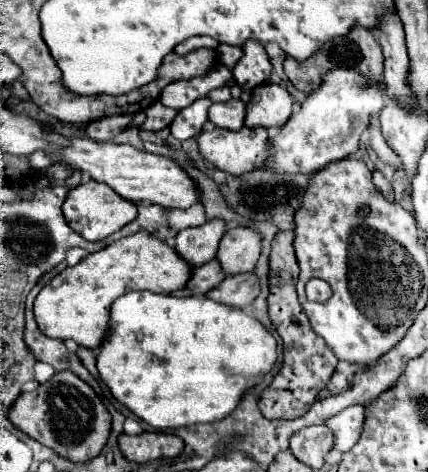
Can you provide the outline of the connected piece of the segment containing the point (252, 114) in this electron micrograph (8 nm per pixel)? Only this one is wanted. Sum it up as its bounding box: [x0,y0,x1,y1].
[245,84,293,128]

